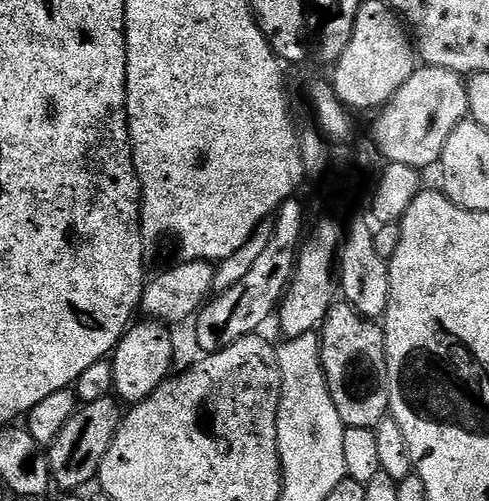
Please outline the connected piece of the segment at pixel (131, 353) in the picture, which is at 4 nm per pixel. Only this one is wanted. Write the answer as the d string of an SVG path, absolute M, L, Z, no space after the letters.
M146 318L143 321L143 324L131 323L114 347L110 360L114 375L113 395L130 406L149 398L171 375L170 367L174 364L174 340L170 337L171 329L157 320Z

